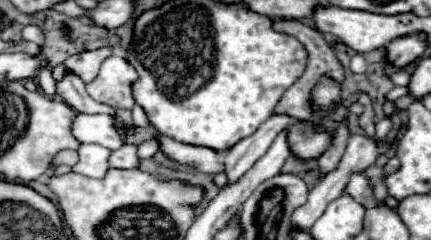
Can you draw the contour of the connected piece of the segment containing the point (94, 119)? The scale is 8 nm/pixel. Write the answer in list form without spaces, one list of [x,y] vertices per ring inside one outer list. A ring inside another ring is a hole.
[[[77,114],[73,120],[73,136],[79,142],[95,142],[109,150],[115,150],[123,144],[121,134],[115,130],[115,118],[107,114]]]

